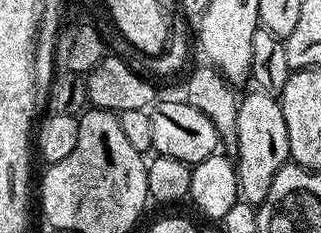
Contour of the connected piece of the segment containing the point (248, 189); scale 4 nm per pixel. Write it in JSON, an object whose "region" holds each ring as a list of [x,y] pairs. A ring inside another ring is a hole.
{"region":[[[252,90],[252,95],[243,95],[237,113],[237,152],[235,168],[239,174],[239,193],[242,202],[261,204],[269,197],[273,177],[289,162],[289,129],[285,129],[285,113],[278,98],[263,91]]]}

